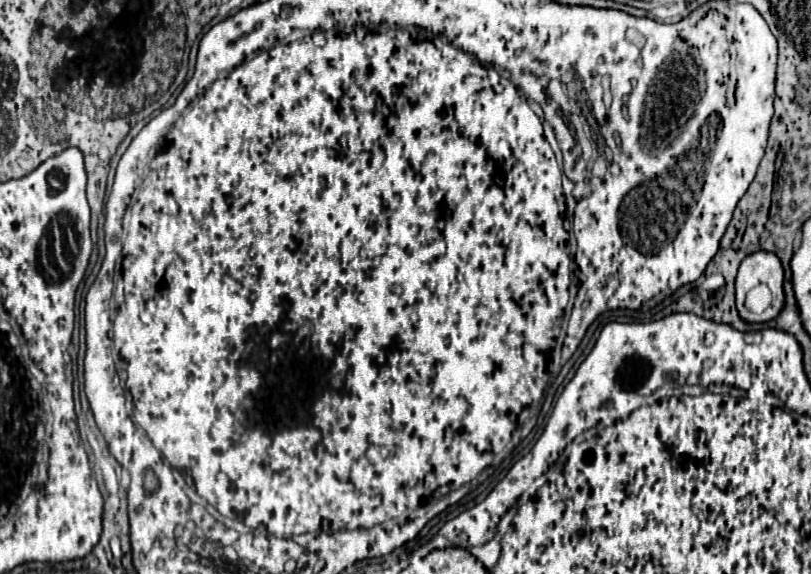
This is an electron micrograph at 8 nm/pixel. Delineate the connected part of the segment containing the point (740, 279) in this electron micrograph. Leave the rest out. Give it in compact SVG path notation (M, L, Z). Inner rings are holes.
M757 251L755 255L747 255L747 259L743 259L739 273L737 273L737 311L743 317L743 321L765 323L765 321L775 319L781 313L781 309L785 307L783 279L785 279L783 265L775 253ZM759 283L769 285L769 289L773 293L773 303L765 313L753 315L751 311L745 309L745 295L751 287L755 287Z

